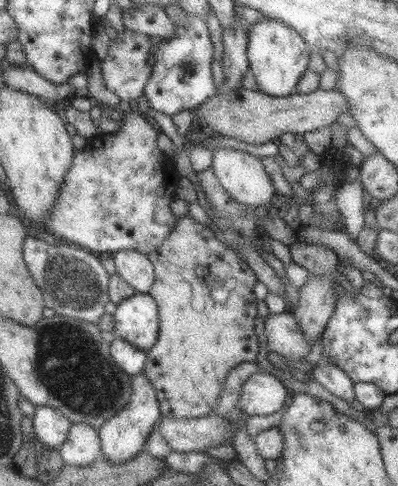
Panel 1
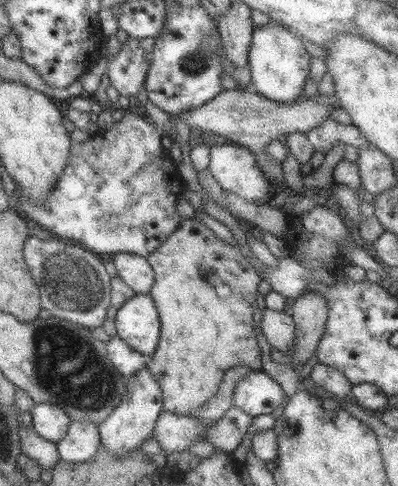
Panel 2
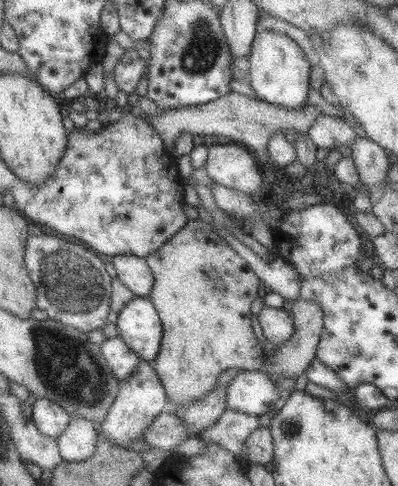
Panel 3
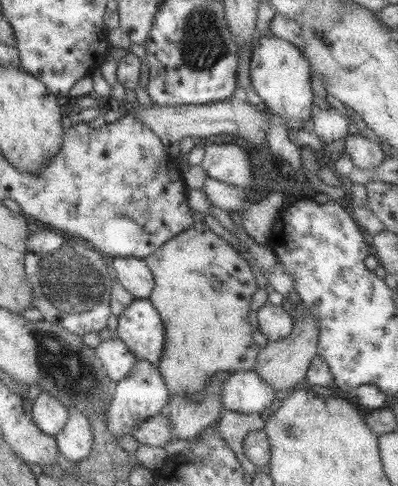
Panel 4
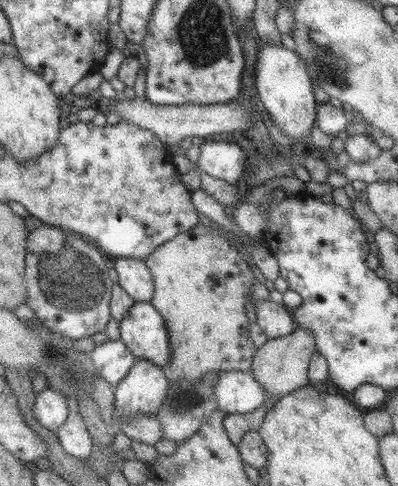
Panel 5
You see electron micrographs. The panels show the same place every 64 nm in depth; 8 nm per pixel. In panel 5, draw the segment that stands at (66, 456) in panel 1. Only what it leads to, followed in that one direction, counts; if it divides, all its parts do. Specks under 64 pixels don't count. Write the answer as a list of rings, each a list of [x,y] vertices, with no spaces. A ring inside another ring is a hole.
[[[67,394],[67,408],[69,408],[69,416],[55,434],[57,434],[63,450],[69,456],[75,456],[79,460],[87,460],[93,454],[95,442],[89,436],[83,420],[77,414],[77,398],[73,394]]]

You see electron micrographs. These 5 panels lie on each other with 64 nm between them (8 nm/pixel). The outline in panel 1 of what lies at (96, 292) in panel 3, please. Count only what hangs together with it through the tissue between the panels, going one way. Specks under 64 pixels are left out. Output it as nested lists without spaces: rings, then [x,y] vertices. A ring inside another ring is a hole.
[[[27,236],[23,244],[23,260],[33,284],[43,294],[43,306],[47,310],[53,310],[55,316],[69,320],[99,324],[99,320],[105,316],[105,306],[109,304],[109,274],[93,252],[67,242],[49,246],[43,240]]]

